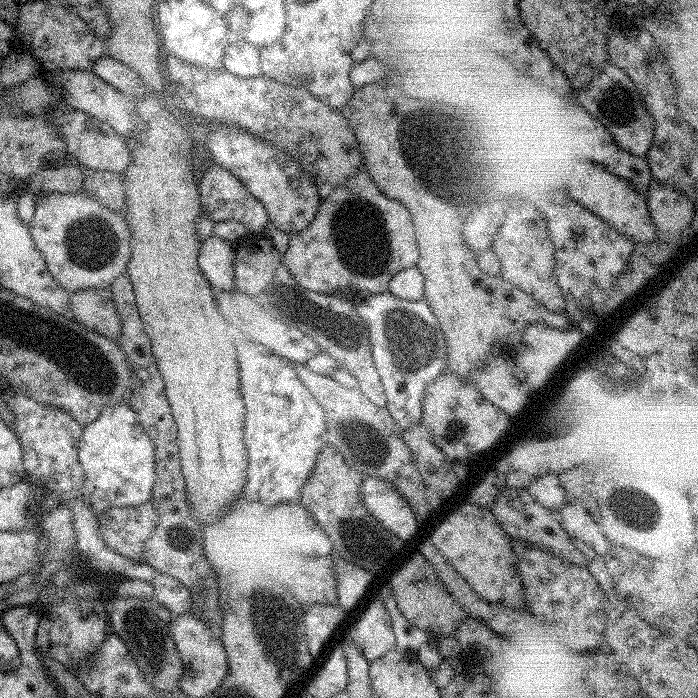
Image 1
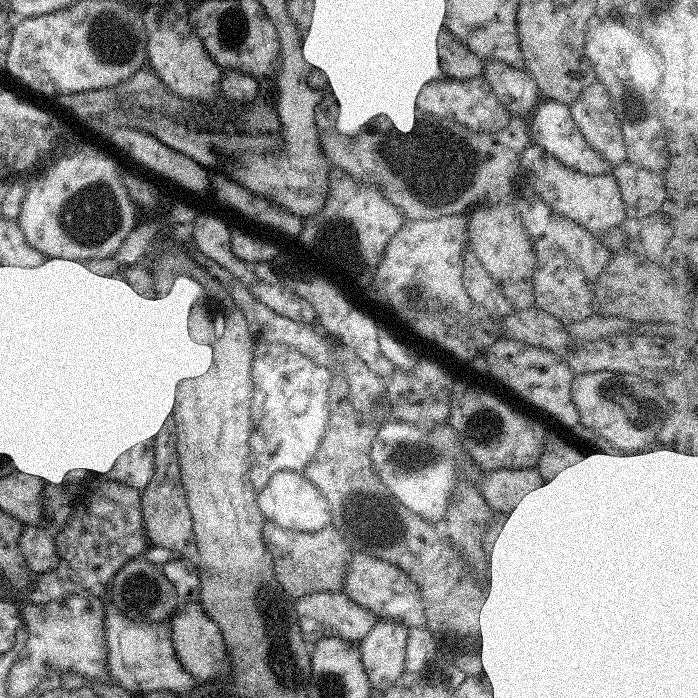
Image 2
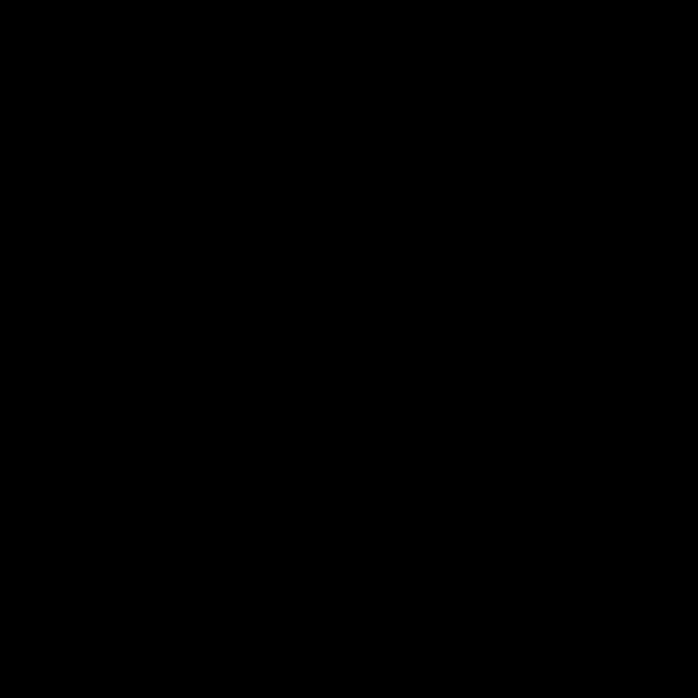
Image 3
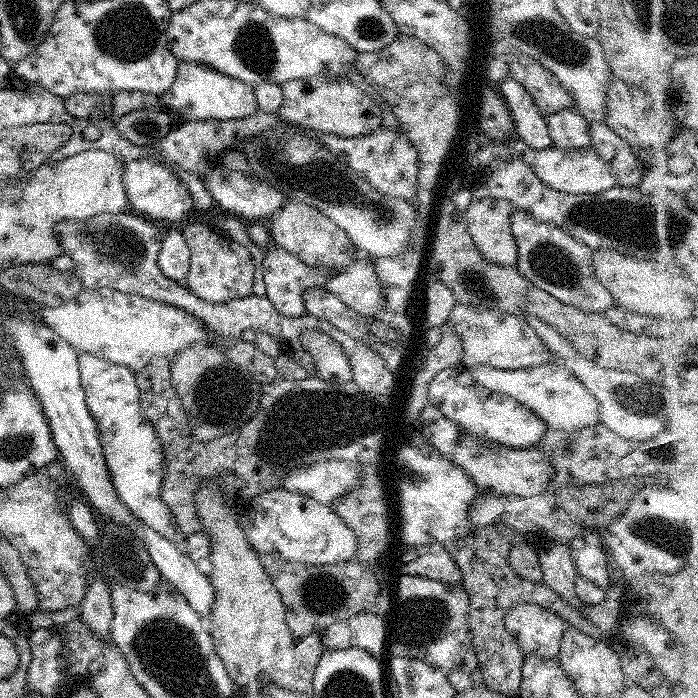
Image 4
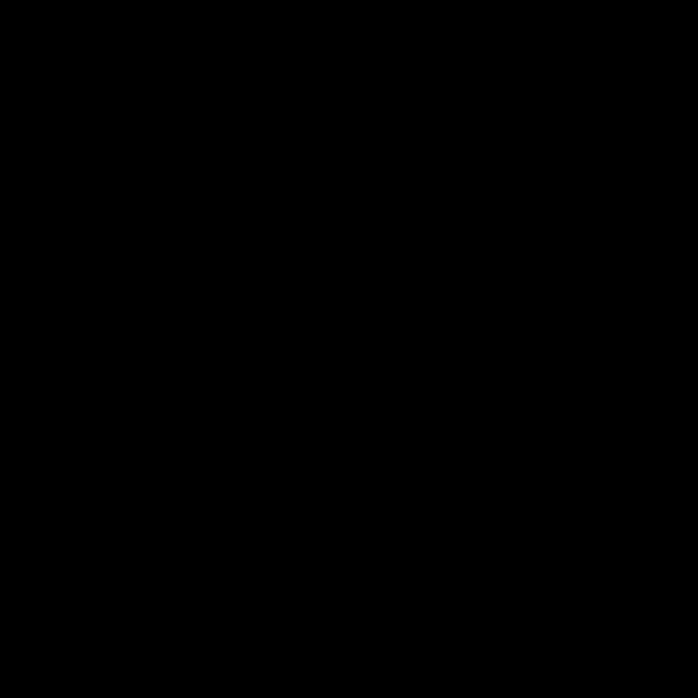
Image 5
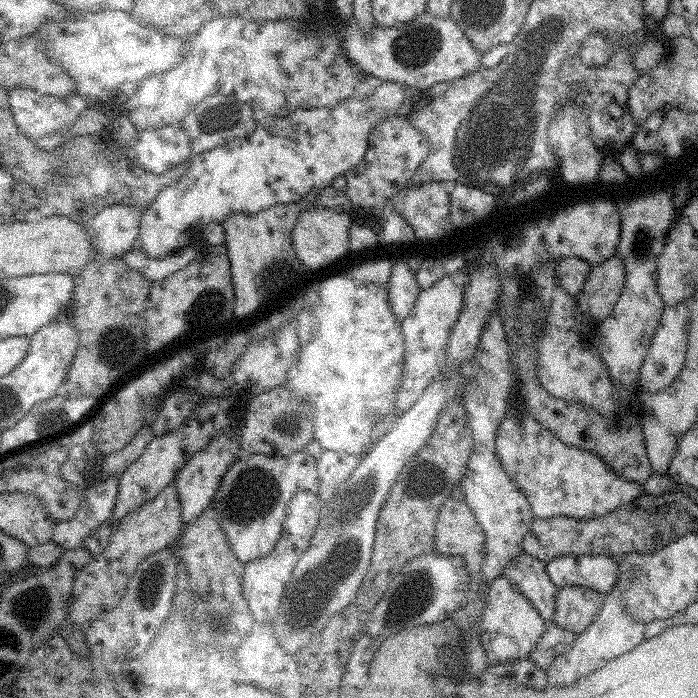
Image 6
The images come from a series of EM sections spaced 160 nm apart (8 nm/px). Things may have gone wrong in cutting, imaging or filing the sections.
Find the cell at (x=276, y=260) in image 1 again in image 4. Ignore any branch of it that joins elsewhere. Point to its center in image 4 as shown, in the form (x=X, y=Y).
(x=219, y=271)

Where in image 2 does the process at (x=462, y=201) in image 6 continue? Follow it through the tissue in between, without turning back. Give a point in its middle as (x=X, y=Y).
(x=210, y=234)

